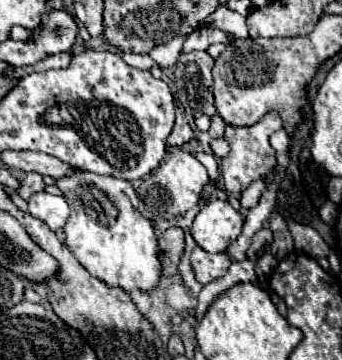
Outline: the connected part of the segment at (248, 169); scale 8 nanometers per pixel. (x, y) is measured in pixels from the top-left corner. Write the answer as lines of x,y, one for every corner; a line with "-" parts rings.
266,113
258,123
250,125
250,127
234,127
234,125
226,125
226,141
230,143
230,153
220,161
220,171
224,177
224,187
230,195
240,195
252,181
264,179
276,165
276,151
270,145
270,135
274,131
282,129
282,119
280,115

